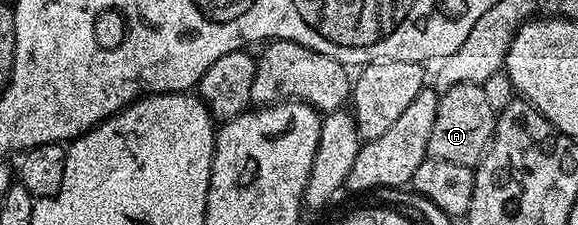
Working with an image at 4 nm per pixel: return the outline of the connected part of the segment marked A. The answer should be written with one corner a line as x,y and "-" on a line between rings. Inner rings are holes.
459,82
447,87
440,94
438,116
434,116
434,128
428,141
428,157
450,160
450,164
475,167
492,143
496,127
497,107
492,107
483,85
475,82

